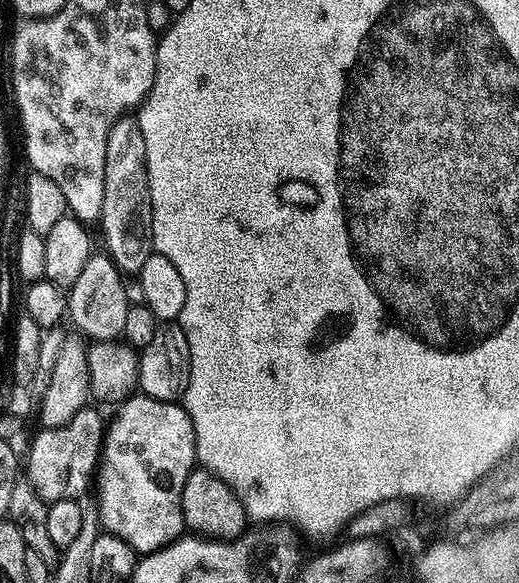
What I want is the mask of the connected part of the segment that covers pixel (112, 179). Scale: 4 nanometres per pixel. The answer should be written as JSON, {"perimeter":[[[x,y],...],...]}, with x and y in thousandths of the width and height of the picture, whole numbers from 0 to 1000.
{"perimeter":[[[243,199],[231,202],[218,216],[218,221],[210,226],[210,242],[204,244],[204,264],[202,264],[202,334],[197,341],[197,367],[191,376],[191,388],[198,395],[198,405],[202,408],[204,434],[212,439],[229,465],[241,473],[264,473],[274,460],[279,456],[279,448],[297,434],[297,419],[293,415],[293,343],[287,333],[285,316],[285,285],[279,278],[279,237],[272,235],[272,223],[262,204]]]}

